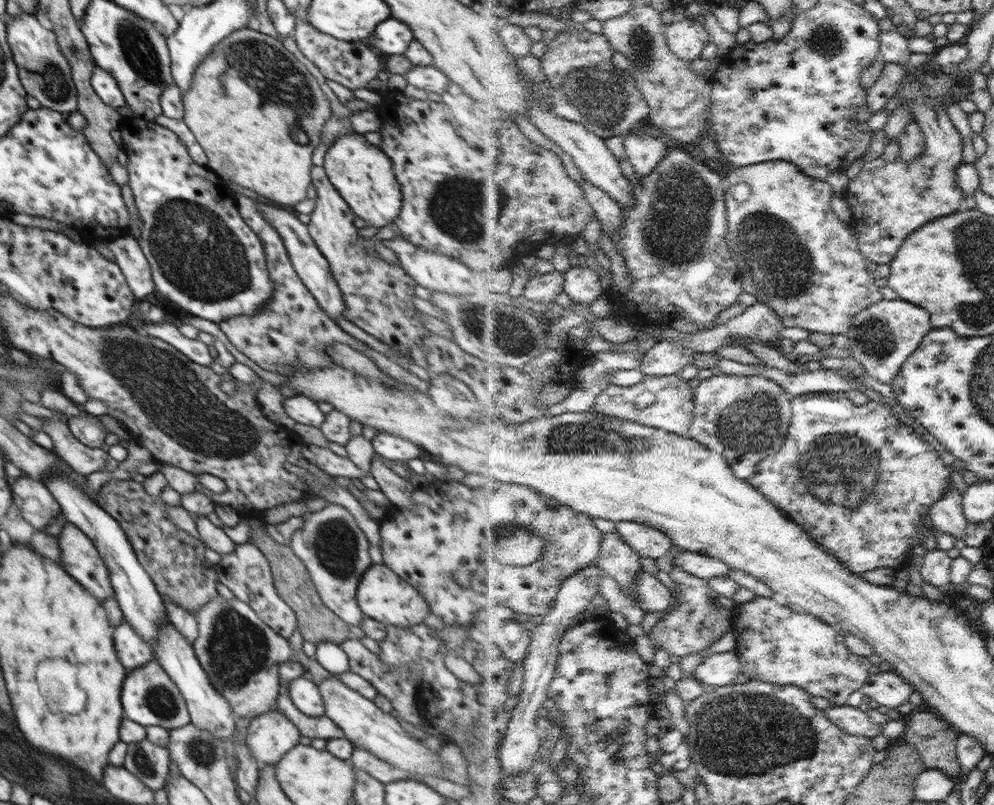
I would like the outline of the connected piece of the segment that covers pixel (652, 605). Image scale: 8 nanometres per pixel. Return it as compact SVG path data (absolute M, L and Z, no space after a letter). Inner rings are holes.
M642 572L638 585L640 585L638 588L640 596L636 601L646 611L646 614L664 612L672 606L672 602L675 600L672 590L658 576L654 576L650 572Z

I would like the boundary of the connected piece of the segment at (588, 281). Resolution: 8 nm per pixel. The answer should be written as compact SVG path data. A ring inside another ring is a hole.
M573 267L565 274L567 276L565 292L573 300L591 305L609 292L606 286L600 282L598 272L590 267Z

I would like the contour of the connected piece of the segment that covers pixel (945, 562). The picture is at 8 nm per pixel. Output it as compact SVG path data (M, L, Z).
M935 548L931 552L921 552L918 559L923 579L930 585L943 589L951 582L950 568L953 559L946 551Z

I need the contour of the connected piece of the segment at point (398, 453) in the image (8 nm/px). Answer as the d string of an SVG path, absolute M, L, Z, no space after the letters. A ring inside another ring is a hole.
M379 432L371 440L376 455L390 460L412 460L420 456L420 446L389 432Z

